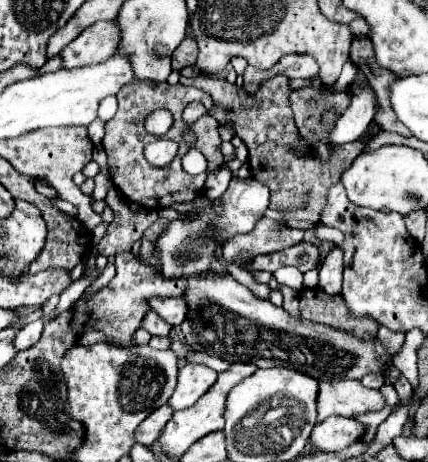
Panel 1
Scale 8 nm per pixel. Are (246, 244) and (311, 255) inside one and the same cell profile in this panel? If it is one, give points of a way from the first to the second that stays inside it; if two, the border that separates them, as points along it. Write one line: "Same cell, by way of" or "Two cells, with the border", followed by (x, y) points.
Two cells, with the border (245, 264), (256, 256), (279, 252), (303, 242)

